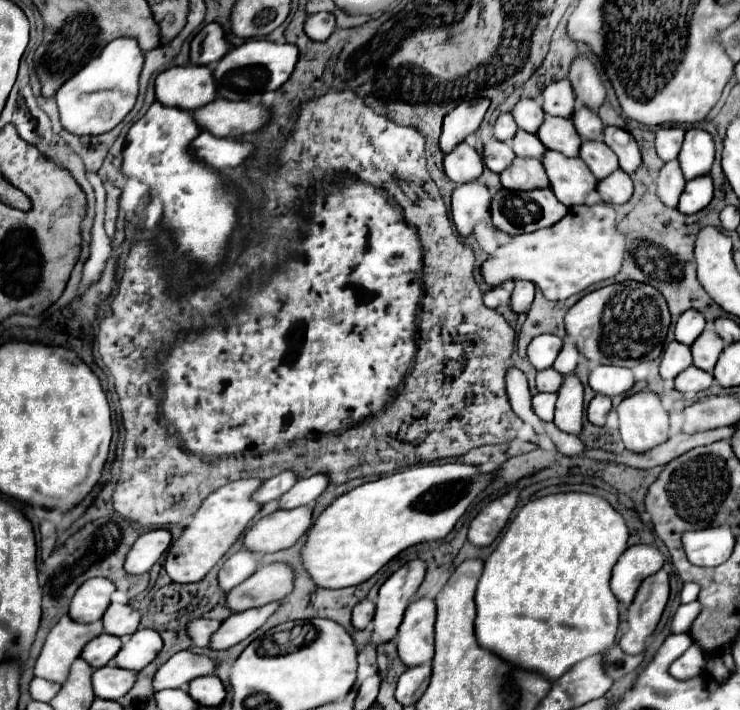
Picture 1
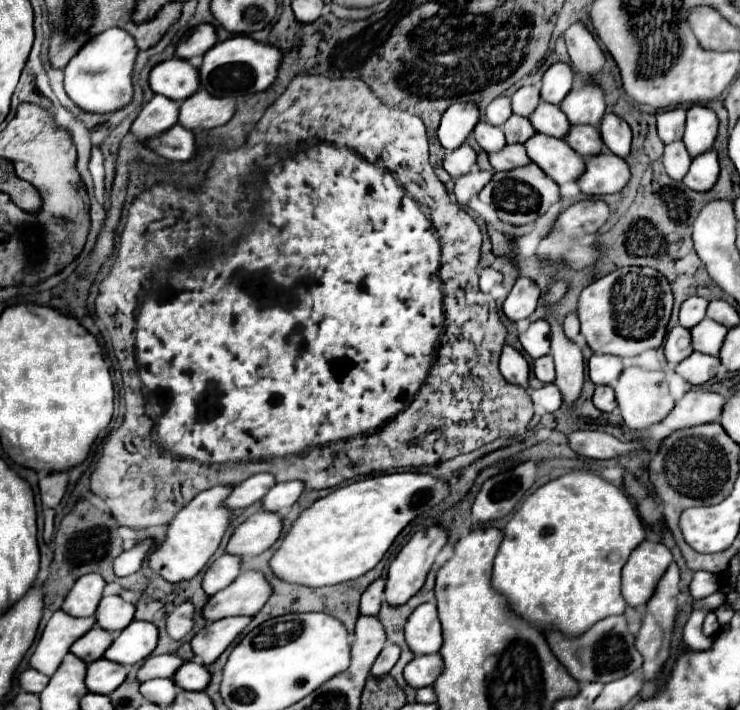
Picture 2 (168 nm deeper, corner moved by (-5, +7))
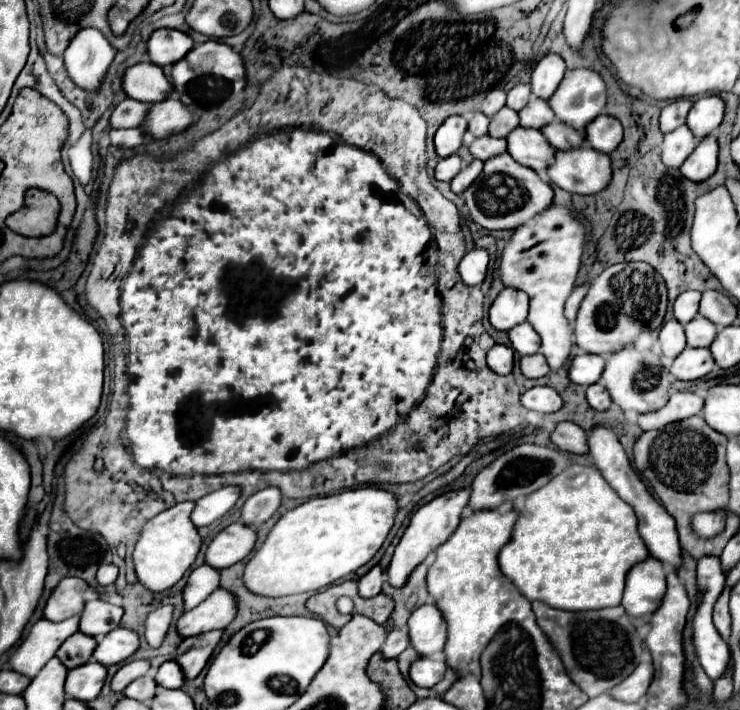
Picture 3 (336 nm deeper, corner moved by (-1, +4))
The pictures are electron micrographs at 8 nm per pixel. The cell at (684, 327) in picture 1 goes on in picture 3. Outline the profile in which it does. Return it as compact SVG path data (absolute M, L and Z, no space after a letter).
M684 291L676 303L674 303L674 317L680 321L680 323L690 323L696 315L698 315L698 303L700 303L700 293L696 291Z

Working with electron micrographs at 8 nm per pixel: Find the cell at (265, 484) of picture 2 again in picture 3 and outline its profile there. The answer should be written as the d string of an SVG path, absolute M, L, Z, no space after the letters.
M228 485L228 487L214 491L214 493L204 495L200 501L196 501L192 521L198 527L210 525L212 521L220 519L222 515L226 515L236 505L236 501L240 499L240 493L242 493L242 489L238 485Z

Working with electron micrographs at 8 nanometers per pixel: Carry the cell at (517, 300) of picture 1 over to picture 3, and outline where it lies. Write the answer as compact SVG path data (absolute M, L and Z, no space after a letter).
M506 287L496 301L492 303L488 317L494 329L500 331L510 331L512 327L520 325L526 321L528 317L528 295L520 289L514 287Z

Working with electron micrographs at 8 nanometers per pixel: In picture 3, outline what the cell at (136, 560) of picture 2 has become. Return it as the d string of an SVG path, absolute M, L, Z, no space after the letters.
M112 563L110 565L100 565L100 569L96 573L96 581L100 585L114 585L116 577L118 577L118 567L112 565Z

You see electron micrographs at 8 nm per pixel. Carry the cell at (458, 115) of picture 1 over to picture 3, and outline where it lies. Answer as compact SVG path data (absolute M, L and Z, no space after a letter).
M452 115L448 117L440 129L434 135L434 145L436 145L436 153L440 157L450 157L454 155L460 145L462 145L462 135L466 133L466 119L460 115Z

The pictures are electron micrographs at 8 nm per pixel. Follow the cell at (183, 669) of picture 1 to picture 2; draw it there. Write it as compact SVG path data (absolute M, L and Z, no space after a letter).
M162 654L162 656L148 656L142 668L138 670L136 678L138 682L146 682L150 678L172 678L178 666L182 666L184 660L176 654Z

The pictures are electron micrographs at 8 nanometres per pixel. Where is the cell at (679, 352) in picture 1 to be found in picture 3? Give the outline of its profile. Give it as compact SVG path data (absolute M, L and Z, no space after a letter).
M676 319L664 323L660 329L660 345L662 345L662 351L666 357L670 357L670 359L678 357L686 347L682 323L678 323Z

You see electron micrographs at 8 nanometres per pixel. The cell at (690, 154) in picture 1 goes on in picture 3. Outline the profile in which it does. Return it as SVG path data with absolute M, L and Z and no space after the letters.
M714 95L702 97L692 105L686 125L696 139L704 139L718 129L722 117L724 117L724 101Z

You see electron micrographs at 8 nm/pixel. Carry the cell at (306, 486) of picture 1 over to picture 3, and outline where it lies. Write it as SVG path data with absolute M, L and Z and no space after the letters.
M266 487L254 493L242 507L242 523L258 529L276 513L280 503L282 503L282 491L278 487Z

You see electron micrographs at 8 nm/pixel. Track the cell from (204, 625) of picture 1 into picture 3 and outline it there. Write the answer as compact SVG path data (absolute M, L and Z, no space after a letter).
M162 605L148 615L148 619L146 619L146 641L152 647L162 645L168 629L170 629L170 623L172 623L172 613L174 613L172 605Z

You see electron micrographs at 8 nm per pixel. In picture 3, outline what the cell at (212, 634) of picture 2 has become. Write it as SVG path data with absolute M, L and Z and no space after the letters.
M214 629L196 637L188 637L180 643L178 651L176 651L176 661L182 667L186 679L194 679L200 675L200 671L206 667L206 663L210 661L216 645L220 643L224 631Z

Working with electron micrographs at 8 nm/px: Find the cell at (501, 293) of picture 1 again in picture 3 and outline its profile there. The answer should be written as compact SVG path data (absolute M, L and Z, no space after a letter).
M484 249L468 251L464 255L464 259L460 261L458 273L466 285L480 287L482 281L486 279L486 273L488 273L488 253Z

